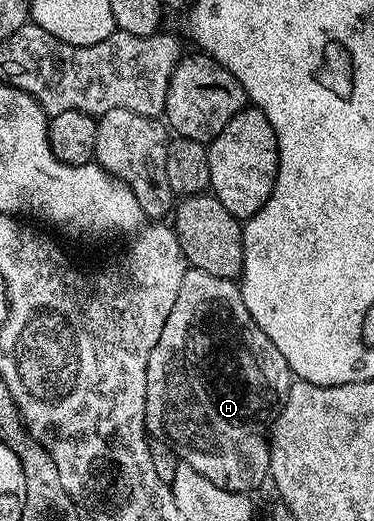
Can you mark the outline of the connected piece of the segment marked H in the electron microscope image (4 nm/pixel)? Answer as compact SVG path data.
M186 269L183 276L183 288L179 288L179 296L175 296L175 305L171 308L171 316L167 316L167 324L163 324L163 332L159 332L159 344L155 344L155 348L151 348L151 356L147 360L147 408L145 409L145 428L146 431L154 439L169 443L169 447L176 452L178 459L185 462L191 468L195 468L195 472L199 472L199 476L207 476L207 480L211 480L211 484L219 484L219 488L227 488L231 492L239 492L240 494L249 494L253 492L256 486L266 485L269 478L269 439L267 437L267 423L281 410L281 405L287 400L287 392L291 385L291 371L287 360L283 360L283 352L279 352L279 348L275 348L275 344L271 344L271 340L267 340L267 332L263 332L263 328L259 328L259 324L255 324L255 320L251 316L251 312L247 312L247 304L243 304L243 296L241 295L240 285L232 278L220 278L219 276L211 276L208 272Z

